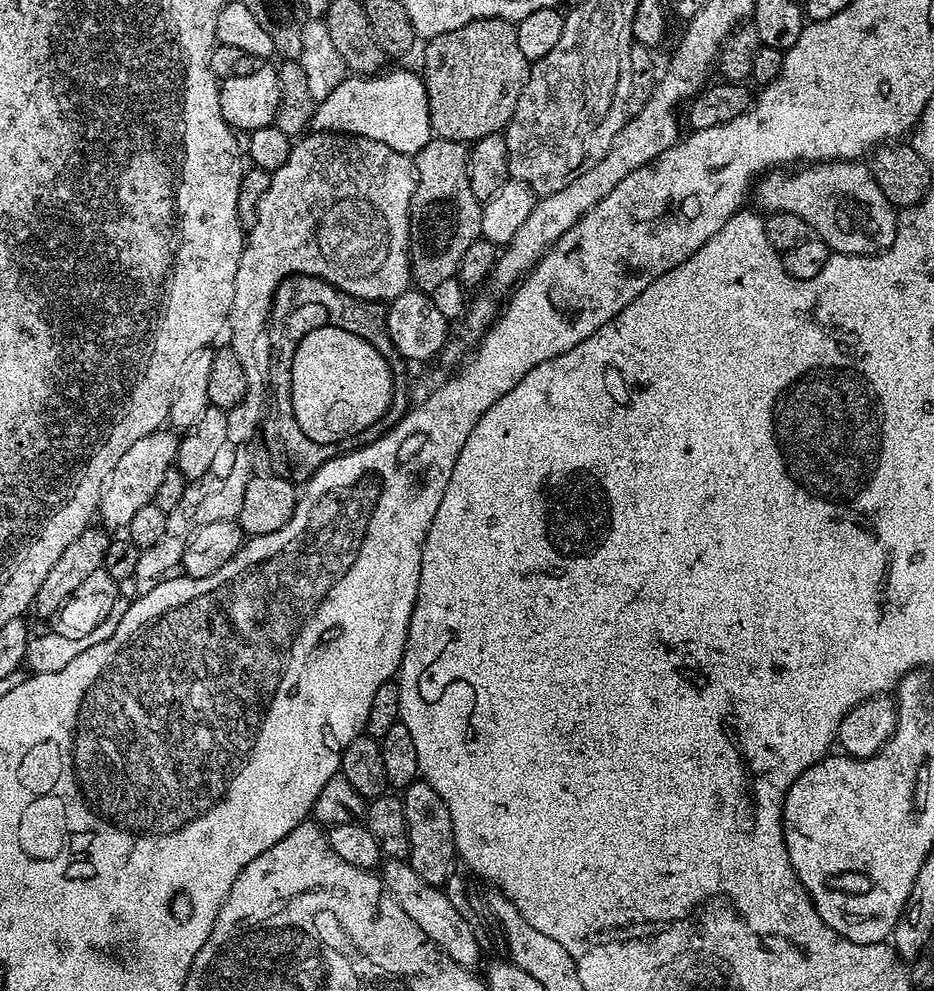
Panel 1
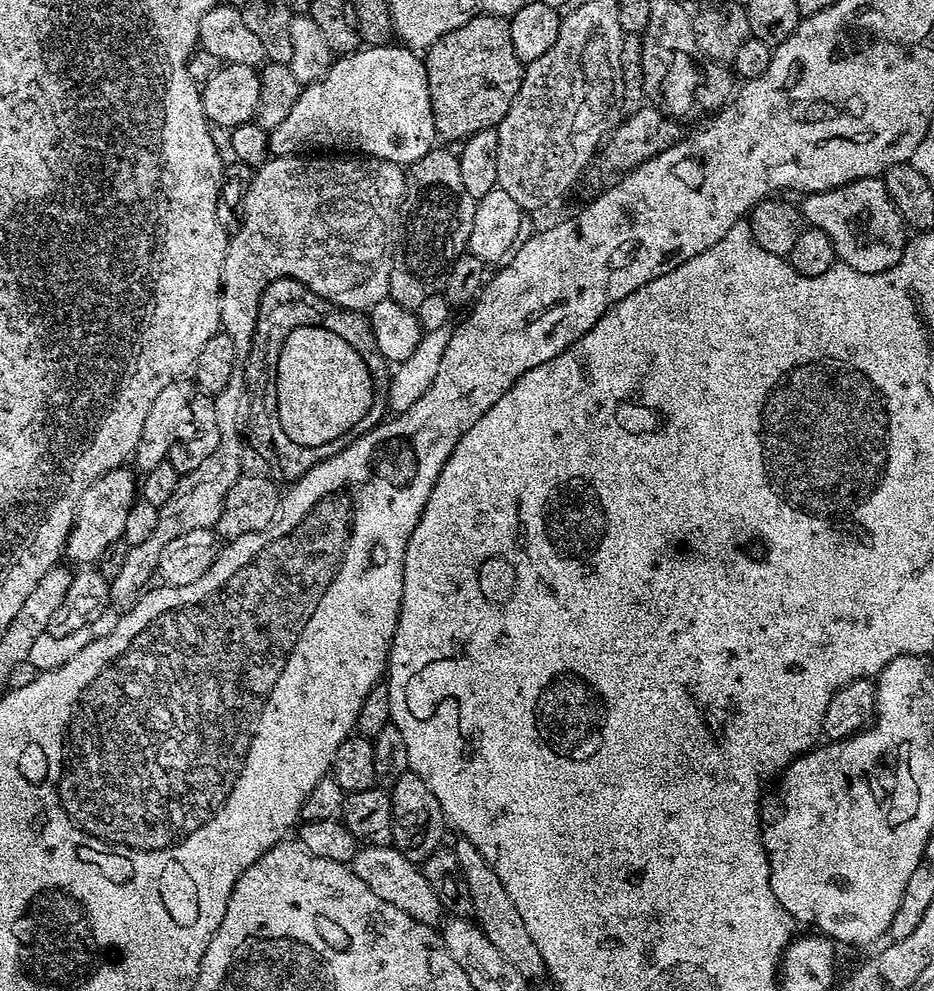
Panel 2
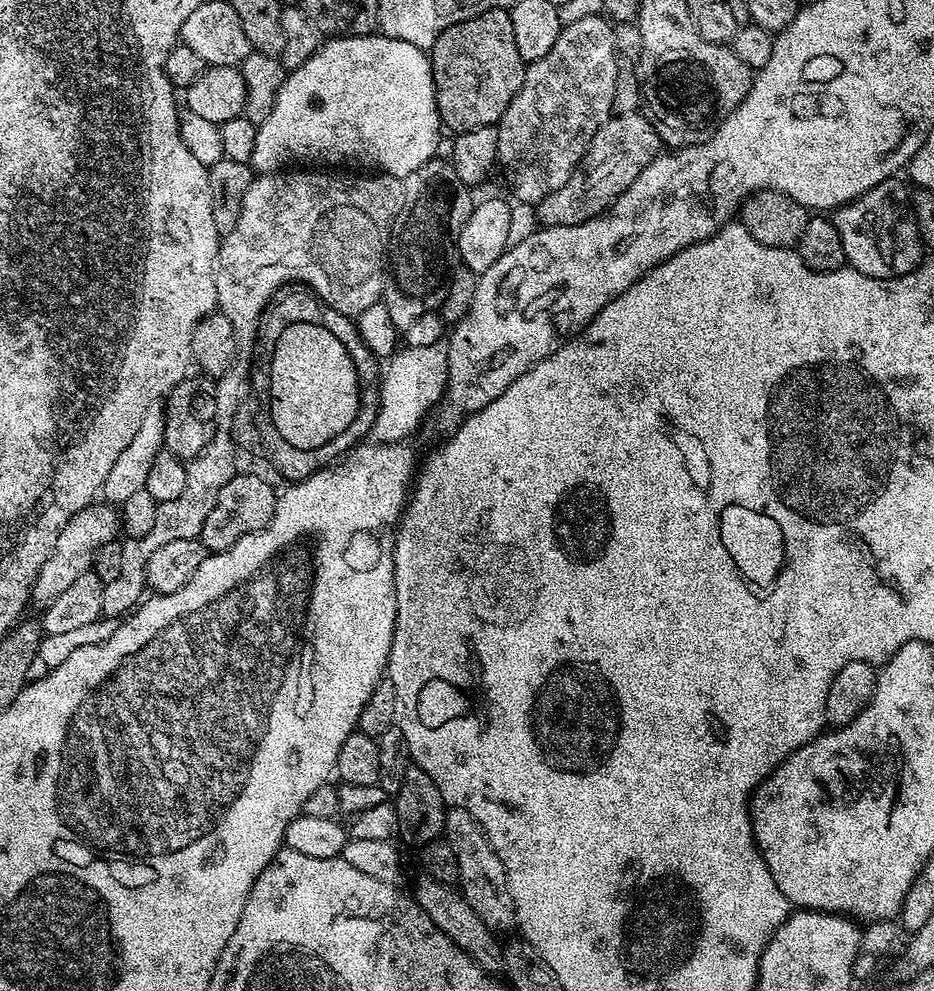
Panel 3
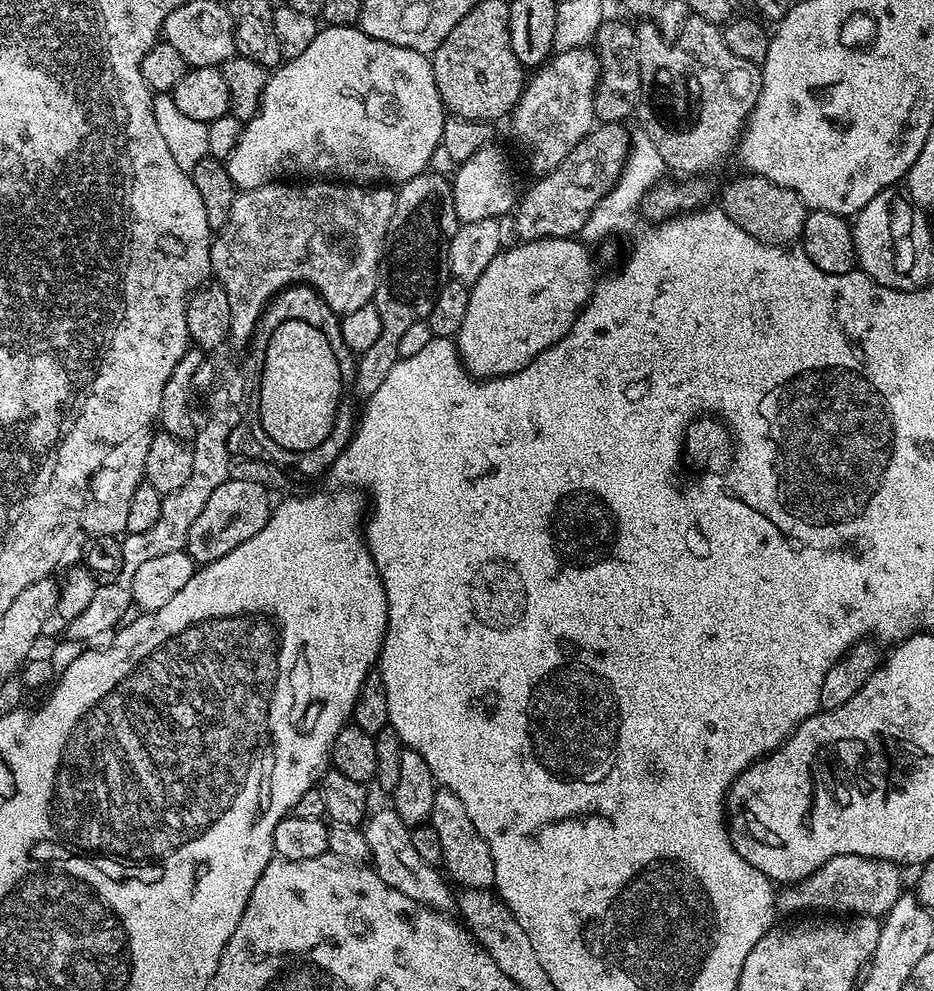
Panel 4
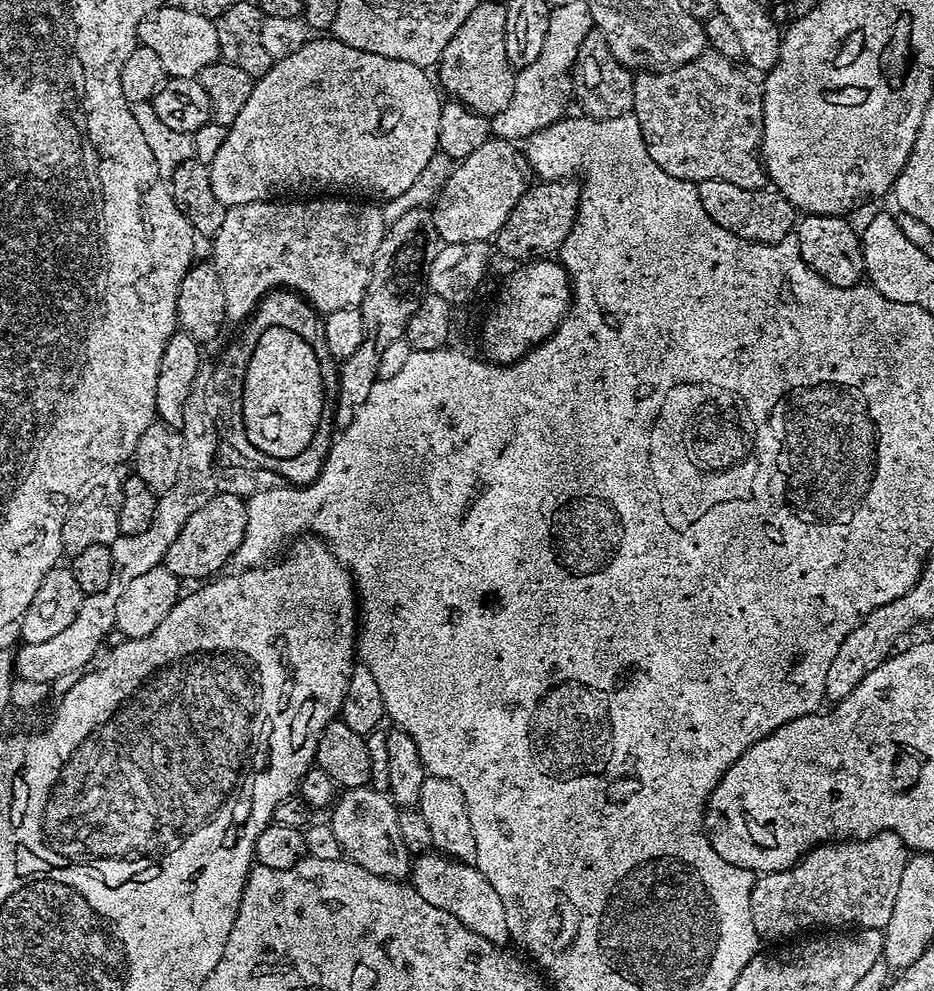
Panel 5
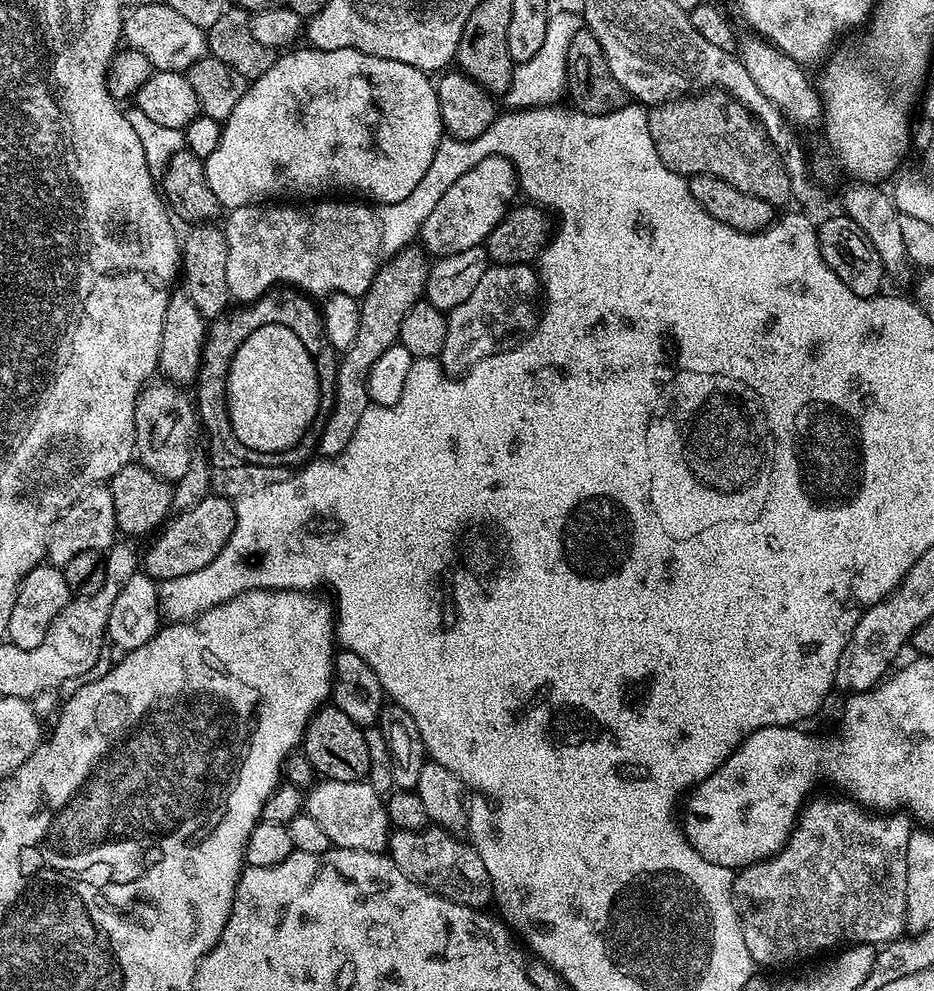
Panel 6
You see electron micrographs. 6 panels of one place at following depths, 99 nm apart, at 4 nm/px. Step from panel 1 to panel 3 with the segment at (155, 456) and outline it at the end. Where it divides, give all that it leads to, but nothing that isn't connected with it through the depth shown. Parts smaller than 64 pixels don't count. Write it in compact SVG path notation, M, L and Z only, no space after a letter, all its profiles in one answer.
M93 502L78 514L74 514L74 518L70 518L70 522L62 530L62 534L58 534L58 542L54 546L52 556L46 558L46 562L42 562L42 570L38 570L38 578L32 587L31 599L35 603L37 600L40 606L51 604L52 600L58 598L62 590L67 590L81 574L92 571L94 554L98 546L117 539L120 531L117 509L107 503Z

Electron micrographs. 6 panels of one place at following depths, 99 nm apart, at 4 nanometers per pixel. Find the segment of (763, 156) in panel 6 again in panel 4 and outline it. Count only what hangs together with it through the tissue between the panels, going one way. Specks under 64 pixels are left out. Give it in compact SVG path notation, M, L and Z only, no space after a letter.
M688 18L679 35L669 42L665 35L660 32L656 24L652 22L644 22L636 28L636 37L638 38L638 46L640 47L640 73L642 74L642 90L640 95L643 103L648 104L648 112L652 116L644 116L640 120L639 127L650 138L650 142L654 142L654 146L658 150L658 154L662 154L665 165L669 169L672 168L676 174L704 174L700 172L708 172L715 164L720 164L728 155L733 155L734 149L737 147L740 134L744 130L744 125L748 116L754 110L754 106L758 102L758 94L763 90L762 86L762 68L761 65L754 62L746 62L746 58L738 58L738 54L734 54L734 50L730 50L730 46L726 46L723 31L717 25L711 24L709 20L699 18Z

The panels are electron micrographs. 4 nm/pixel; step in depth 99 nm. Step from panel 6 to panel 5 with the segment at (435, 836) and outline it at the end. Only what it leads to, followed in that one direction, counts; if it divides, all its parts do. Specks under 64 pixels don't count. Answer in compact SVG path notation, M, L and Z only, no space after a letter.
M420 854L415 857L410 870L410 883L430 906L438 906L438 910L446 910L462 922L474 934L482 934L492 944L501 946L509 943L506 910L502 907L502 898L494 891L494 886L486 882L486 874L482 874L475 864L463 864L443 854Z

